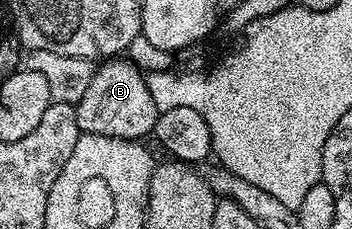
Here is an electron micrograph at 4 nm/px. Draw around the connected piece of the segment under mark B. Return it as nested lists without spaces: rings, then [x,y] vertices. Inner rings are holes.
[[[108,59],[97,68],[96,74],[90,79],[90,87],[86,87],[86,95],[76,106],[76,118],[81,133],[90,135],[106,135],[119,141],[140,141],[151,134],[156,127],[156,120],[161,112],[157,109],[154,99],[150,99],[150,87],[146,87],[146,76],[136,65],[124,59]]]

